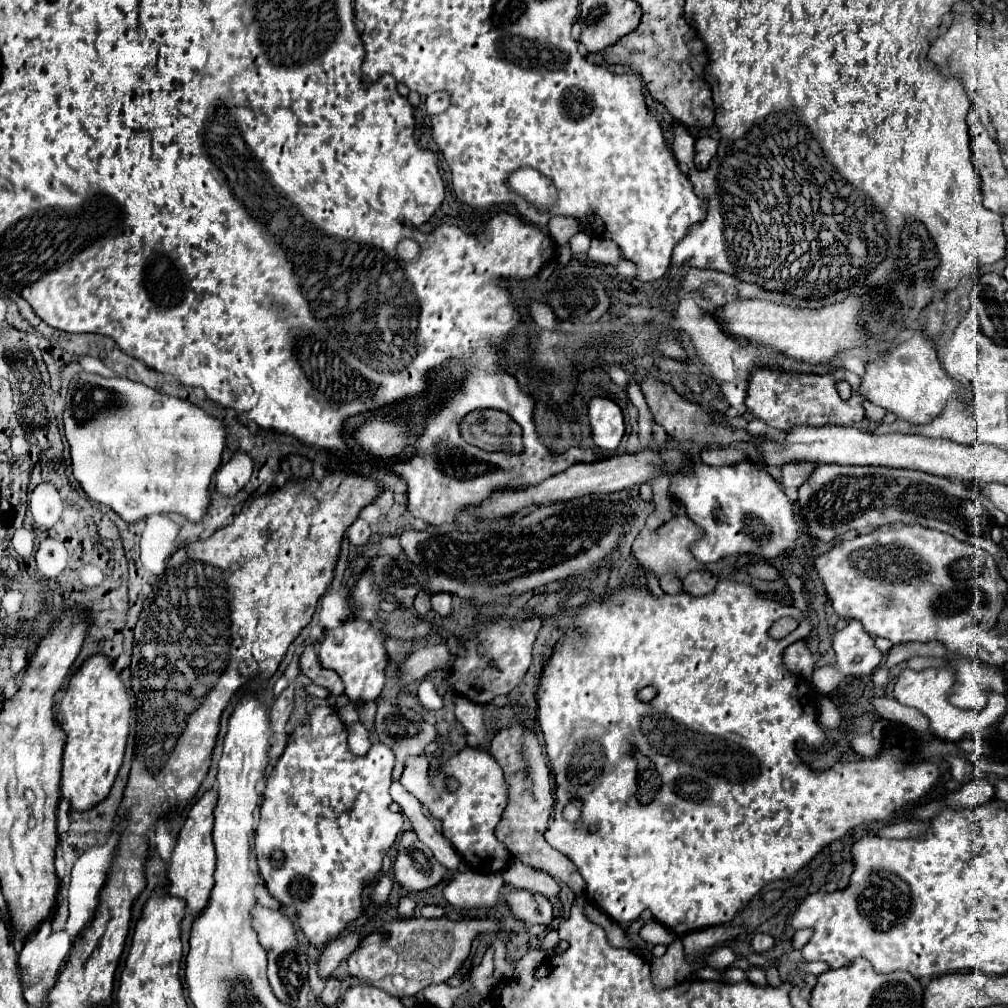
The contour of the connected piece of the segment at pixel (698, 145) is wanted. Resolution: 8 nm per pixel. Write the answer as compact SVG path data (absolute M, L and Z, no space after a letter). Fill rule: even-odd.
M699 137L695 141L695 167L697 169L707 169L709 161L713 159L713 155L717 153L717 139L711 137Z

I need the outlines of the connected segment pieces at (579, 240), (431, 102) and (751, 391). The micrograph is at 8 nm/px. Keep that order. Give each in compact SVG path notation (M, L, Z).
M575 233L571 239L569 239L569 247L571 247L571 253L573 255L585 255L589 251L589 243L591 243L591 237L585 235L585 233Z
M431 93L429 97L427 97L427 113L429 115L437 115L437 113L441 113L441 111L445 111L447 107L449 107L449 95L447 93Z
M757 367L749 375L745 405L753 417L765 421L769 427L773 427L777 431L791 429L793 425L849 427L863 419L865 411L861 407L861 395L857 391L853 391L853 395L847 401L843 401L835 391L837 381L847 381L851 385L851 389L857 389L861 379L843 367L839 367L827 375L785 373L785 371L775 371L775 369L767 369L767 367Z

